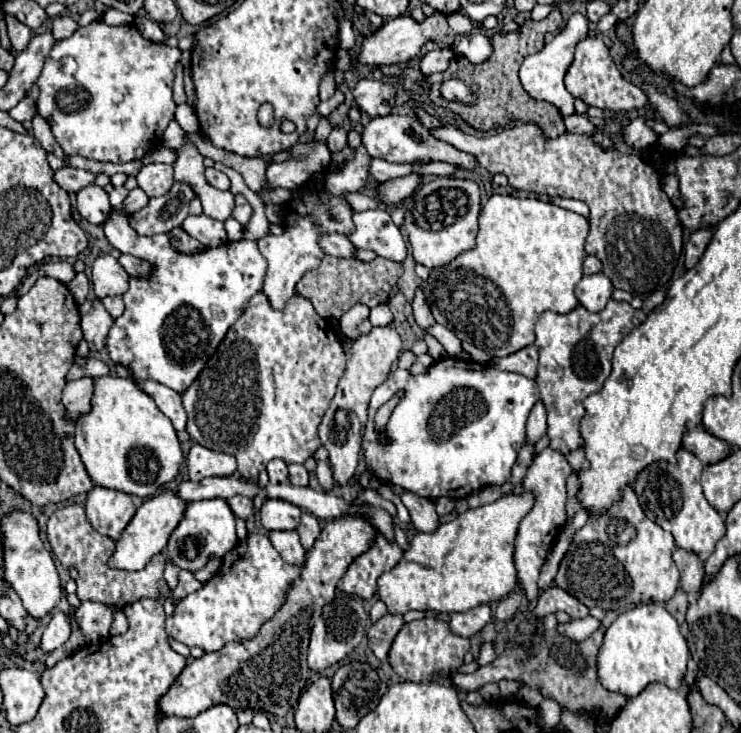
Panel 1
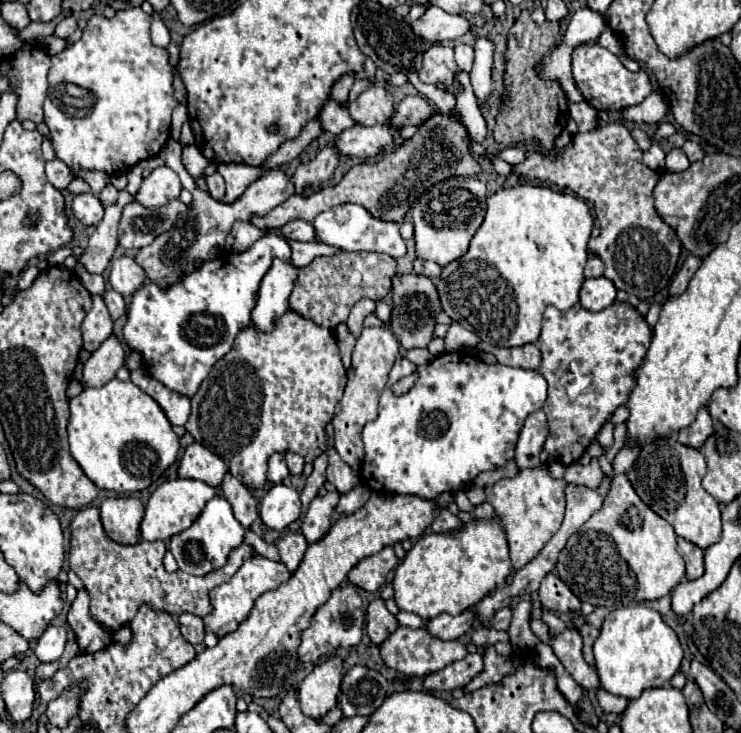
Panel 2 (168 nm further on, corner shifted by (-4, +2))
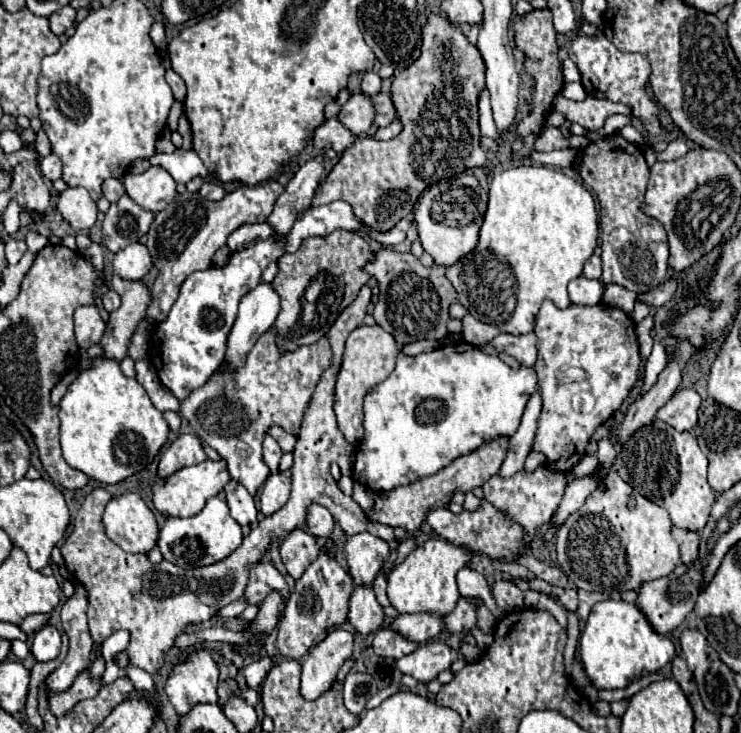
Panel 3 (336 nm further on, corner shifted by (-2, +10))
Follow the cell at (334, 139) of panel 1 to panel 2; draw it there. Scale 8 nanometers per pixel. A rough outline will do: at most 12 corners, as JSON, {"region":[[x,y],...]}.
{"region":[[324,146],[292,176],[296,194],[326,184],[340,160],[338,148]]}

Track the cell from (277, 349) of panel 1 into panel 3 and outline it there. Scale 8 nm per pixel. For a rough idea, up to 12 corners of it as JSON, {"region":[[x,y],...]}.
{"region":[[276,332],[180,404],[254,496],[266,430],[300,432],[330,366],[326,336],[292,354]]}

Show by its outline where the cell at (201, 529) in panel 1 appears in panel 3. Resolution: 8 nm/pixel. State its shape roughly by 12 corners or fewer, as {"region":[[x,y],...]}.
{"region":[[224,494],[168,516],[158,548],[180,568],[220,562],[242,542]]}

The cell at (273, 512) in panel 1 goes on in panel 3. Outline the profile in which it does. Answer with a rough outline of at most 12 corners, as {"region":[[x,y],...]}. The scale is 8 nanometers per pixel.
{"region":[[270,474],[260,492],[264,516],[278,512],[290,498],[290,478]]}

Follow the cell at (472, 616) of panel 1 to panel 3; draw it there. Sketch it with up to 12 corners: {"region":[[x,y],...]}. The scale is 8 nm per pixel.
{"region":[[400,614],[390,628],[416,644],[438,638],[442,618]]}

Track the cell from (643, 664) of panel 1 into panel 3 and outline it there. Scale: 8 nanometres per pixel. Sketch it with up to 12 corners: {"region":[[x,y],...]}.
{"region":[[634,604],[592,606],[580,658],[594,688],[626,688],[674,658]]}

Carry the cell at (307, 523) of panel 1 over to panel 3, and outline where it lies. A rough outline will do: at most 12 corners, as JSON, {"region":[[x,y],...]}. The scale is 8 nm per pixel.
{"region":[[312,504],[308,510],[308,530],[328,538],[334,518],[328,508]]}

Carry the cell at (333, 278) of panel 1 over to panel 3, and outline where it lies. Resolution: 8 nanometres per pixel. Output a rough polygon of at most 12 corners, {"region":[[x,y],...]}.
{"region":[[350,230],[278,258],[280,352],[318,342],[370,280]]}

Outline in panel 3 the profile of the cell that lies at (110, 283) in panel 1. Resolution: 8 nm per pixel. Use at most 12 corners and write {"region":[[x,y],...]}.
{"region":[[144,244],[126,246],[114,256],[120,278],[140,280],[152,268]]}

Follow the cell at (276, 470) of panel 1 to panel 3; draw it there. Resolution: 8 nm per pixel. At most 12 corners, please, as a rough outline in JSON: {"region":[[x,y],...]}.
{"region":[[272,436],[264,438],[264,462],[278,472],[282,450]]}

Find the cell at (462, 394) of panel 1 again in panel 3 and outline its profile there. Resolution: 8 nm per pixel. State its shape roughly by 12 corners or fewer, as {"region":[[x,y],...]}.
{"region":[[468,342],[364,398],[354,480],[390,492],[512,436],[536,390]]}

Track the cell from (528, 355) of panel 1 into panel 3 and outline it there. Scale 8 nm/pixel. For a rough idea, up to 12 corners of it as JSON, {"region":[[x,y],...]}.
{"region":[[500,334],[490,342],[522,366],[536,362],[536,334]]}

